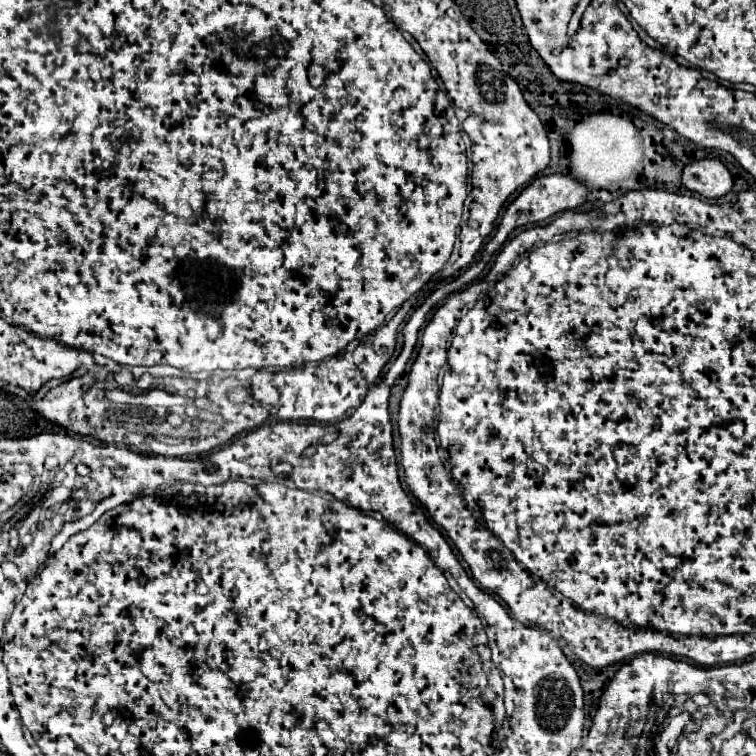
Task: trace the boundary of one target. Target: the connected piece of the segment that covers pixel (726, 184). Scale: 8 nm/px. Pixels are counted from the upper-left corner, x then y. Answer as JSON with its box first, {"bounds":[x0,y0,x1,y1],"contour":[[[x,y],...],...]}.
{"bounds":[683,158,733,198],"contour":[[[705,158],[683,168],[683,184],[687,190],[705,198],[721,198],[733,188],[733,178],[719,160]]]}

